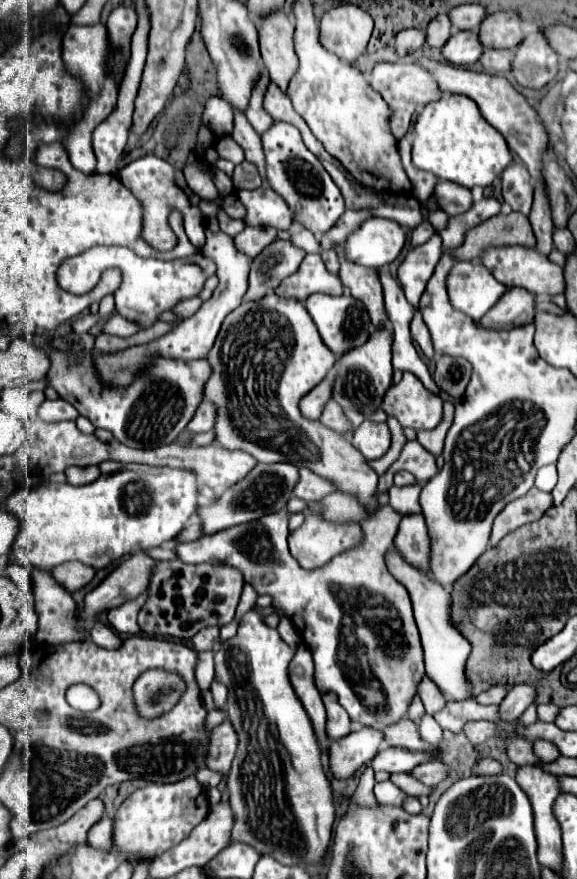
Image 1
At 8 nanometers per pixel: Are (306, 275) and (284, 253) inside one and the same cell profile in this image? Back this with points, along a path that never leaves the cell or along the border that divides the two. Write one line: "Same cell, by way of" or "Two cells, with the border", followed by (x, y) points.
Two cells, with the border (274, 292), (274, 289), (286, 277), (293, 275), (300, 268), (300, 265), (302, 264), (304, 257), (307, 255)

